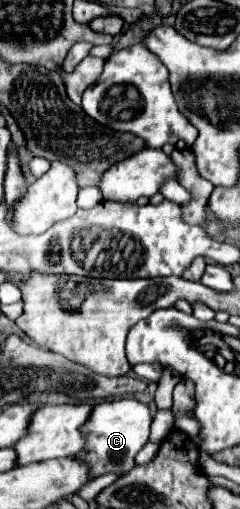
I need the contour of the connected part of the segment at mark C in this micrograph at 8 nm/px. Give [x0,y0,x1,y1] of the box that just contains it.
[76,398,152,478]

